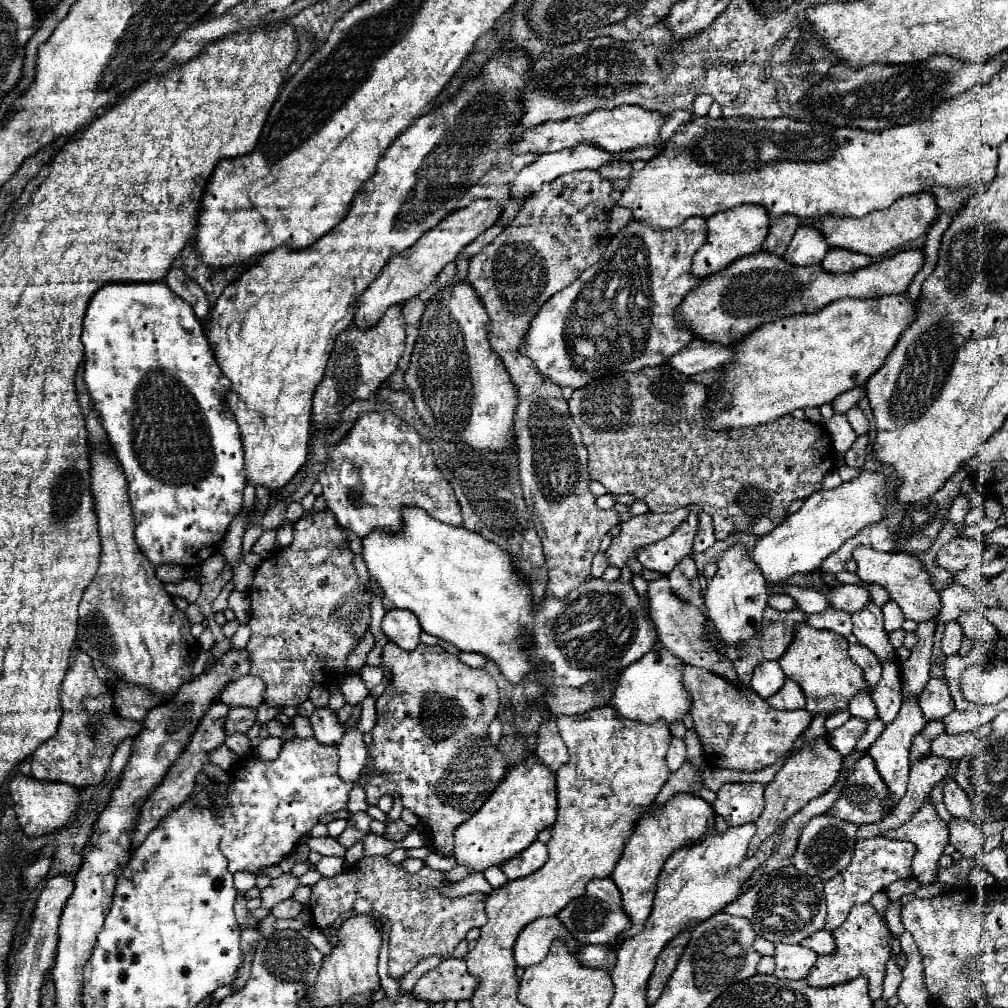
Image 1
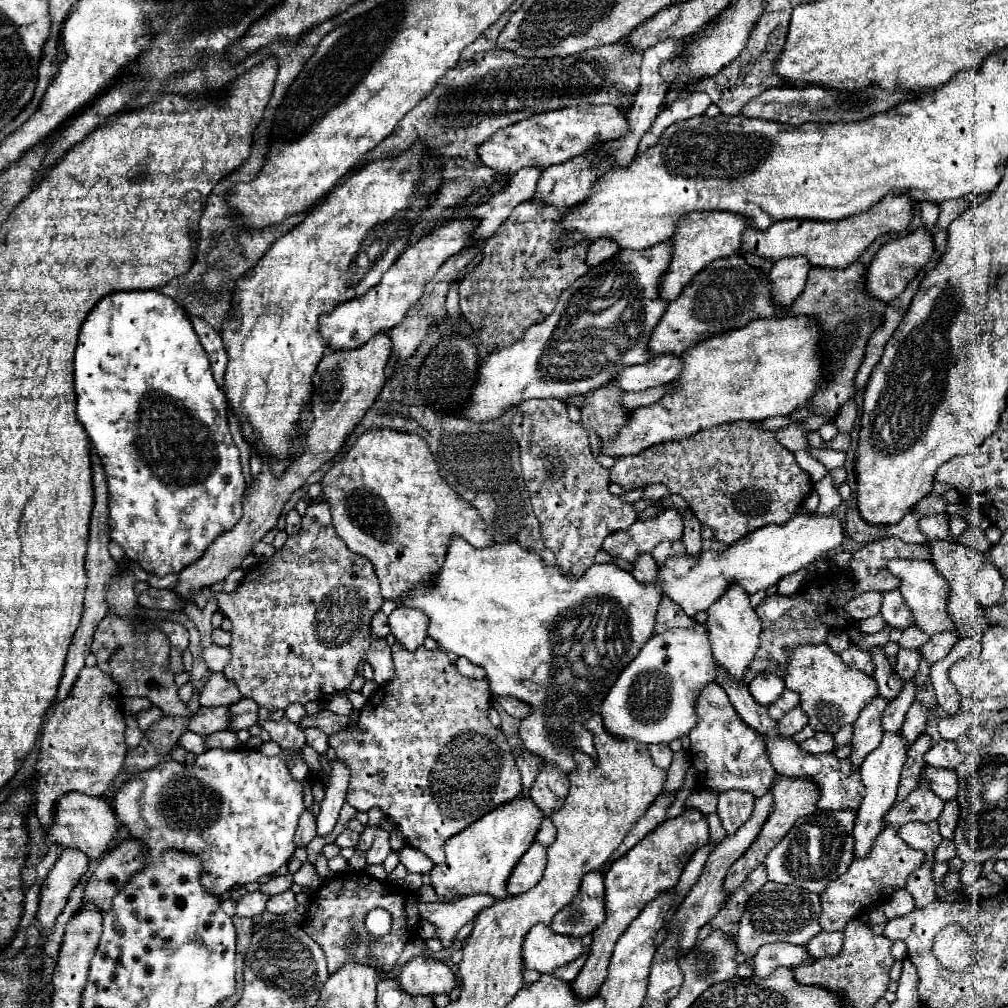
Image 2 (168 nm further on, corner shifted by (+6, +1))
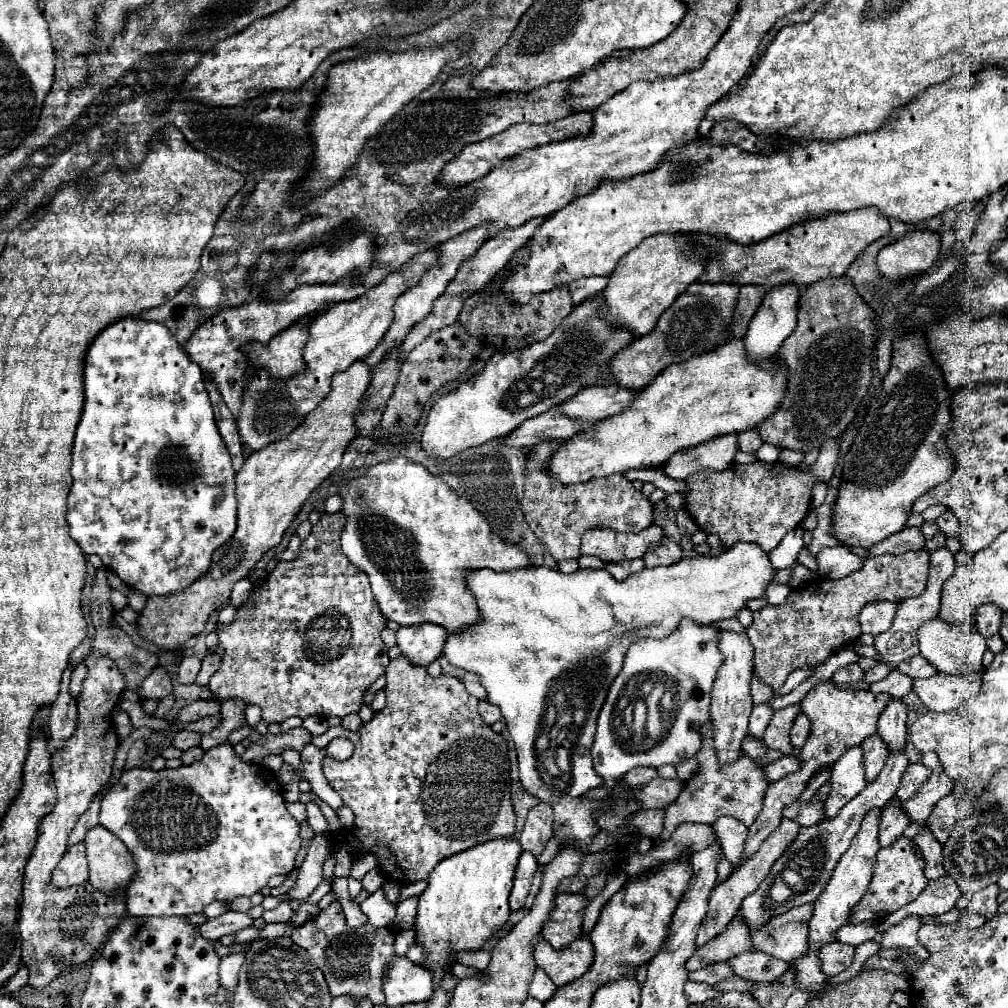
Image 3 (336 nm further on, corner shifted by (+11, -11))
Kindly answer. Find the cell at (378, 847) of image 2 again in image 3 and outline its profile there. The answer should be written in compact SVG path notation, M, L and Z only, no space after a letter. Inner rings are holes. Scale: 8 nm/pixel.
M376 869L368 871L368 873L364 875L364 879L362 879L362 887L364 887L368 893L378 891L378 889L382 887L382 883L384 883L384 877L382 877L380 871L376 871Z

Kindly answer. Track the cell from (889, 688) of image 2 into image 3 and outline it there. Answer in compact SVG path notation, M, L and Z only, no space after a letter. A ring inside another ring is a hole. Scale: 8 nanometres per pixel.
M892 699L878 719L878 733L888 743L890 751L904 749L906 743L906 705L900 699Z

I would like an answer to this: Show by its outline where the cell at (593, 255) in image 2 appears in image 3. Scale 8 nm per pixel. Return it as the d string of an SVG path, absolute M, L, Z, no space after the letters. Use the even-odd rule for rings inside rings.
M582 277L574 283L570 283L568 289L570 289L574 305L576 305L576 303L582 303L584 299L600 293L606 285L608 285L608 277Z

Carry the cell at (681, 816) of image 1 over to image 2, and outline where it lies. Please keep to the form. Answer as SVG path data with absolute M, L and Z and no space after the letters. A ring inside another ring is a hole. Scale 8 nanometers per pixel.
M697 809L683 811L679 817L657 825L657 829L649 833L649 837L641 839L631 851L627 851L621 859L617 859L611 865L609 873L605 875L605 903L607 903L605 921L593 931L589 957L579 975L571 981L571 989L573 993L577 993L579 999L589 999L599 991L599 987L607 977L607 965L611 961L611 953L617 939L625 933L625 929L649 901L653 901L655 897L677 885L683 867L687 865L691 855L707 843L707 839L709 839L707 819Z

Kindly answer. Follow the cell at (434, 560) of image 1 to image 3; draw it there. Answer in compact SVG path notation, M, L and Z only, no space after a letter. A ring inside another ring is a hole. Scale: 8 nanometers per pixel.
M736 543L720 555L700 555L682 559L668 567L644 569L626 581L616 581L606 569L578 569L568 575L558 569L534 565L512 571L468 569L464 573L464 581L476 597L478 621L460 631L450 633L446 629L442 657L446 657L454 667L480 677L480 683L486 689L486 701L498 705L506 719L506 727L516 745L524 789L552 805L558 795L580 797L604 783L592 767L590 749L594 743L598 713L612 681L622 669L630 643L644 637L668 637L678 629L684 617L700 625L732 619L748 601L764 597L766 587L774 577L776 569L772 567L768 553L756 543ZM556 683L560 683L558 693L564 693L568 703L548 703L554 695L550 691Z

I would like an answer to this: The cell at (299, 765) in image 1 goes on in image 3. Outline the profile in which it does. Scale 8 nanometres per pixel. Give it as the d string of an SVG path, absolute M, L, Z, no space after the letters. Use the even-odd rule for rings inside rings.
M224 743L224 745L218 745L210 751L206 751L202 761L196 761L192 765L182 765L178 769L160 769L160 771L130 769L130 771L124 771L120 781L102 799L100 825L124 841L124 845L128 847L128 851L136 863L136 875L132 877L132 881L126 887L126 897L128 897L126 903L128 903L130 915L156 915L156 917L162 917L162 915L166 915L166 917L168 915L194 915L194 913L202 913L202 909L206 905L210 905L212 901L230 903L232 899L236 899L240 895L250 897L252 893L260 891L272 875L288 875L294 869L296 853L300 849L300 825L290 815L290 811L286 809L286 801L282 799L282 791L280 791L278 781L262 765L252 765L252 763L240 761L240 757L234 753L230 743Z

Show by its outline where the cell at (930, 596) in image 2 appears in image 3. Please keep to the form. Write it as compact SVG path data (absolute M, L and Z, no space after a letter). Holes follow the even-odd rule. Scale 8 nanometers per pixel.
M934 617L918 627L916 637L920 645L920 655L928 659L940 673L962 673L966 669L982 669L986 639L978 633L974 623L950 623L942 617Z

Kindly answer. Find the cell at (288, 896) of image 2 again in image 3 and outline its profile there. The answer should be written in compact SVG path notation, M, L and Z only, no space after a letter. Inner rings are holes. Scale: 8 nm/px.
M288 901L286 903L280 903L276 909L272 909L272 911L264 911L264 921L266 923L286 923L286 921L290 921L292 919L292 915L294 915L294 911L290 909L290 905L288 905Z

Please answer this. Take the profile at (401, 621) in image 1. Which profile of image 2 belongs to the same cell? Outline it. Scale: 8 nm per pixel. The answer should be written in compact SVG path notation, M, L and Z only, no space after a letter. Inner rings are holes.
M399 605L389 615L389 627L391 627L391 633L397 637L397 641L407 651L417 651L427 637L429 619L425 617L425 613L421 609L411 609L411 607Z

